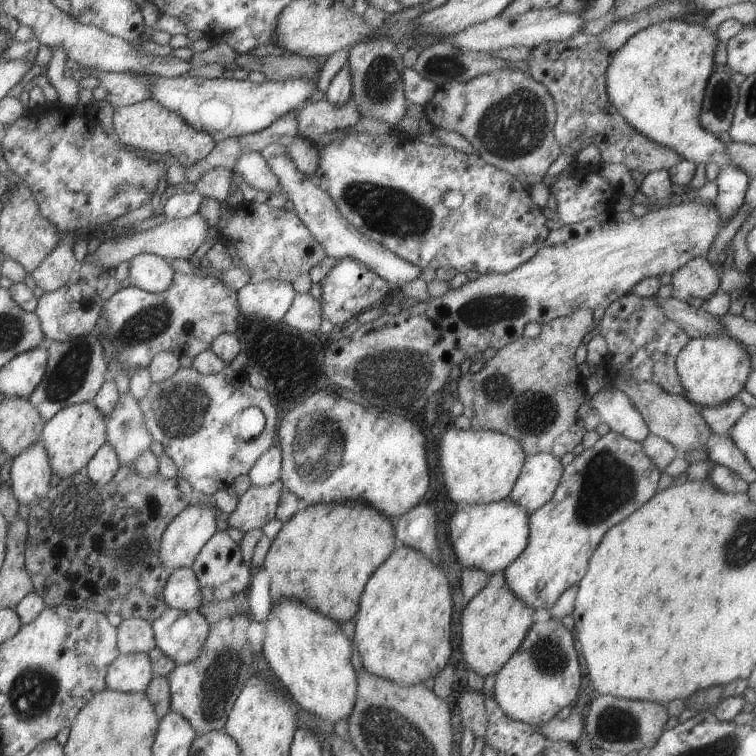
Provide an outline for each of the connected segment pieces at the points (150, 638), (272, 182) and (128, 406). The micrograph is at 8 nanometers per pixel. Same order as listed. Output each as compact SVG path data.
M139 618L124 619L118 630L118 648L121 654L147 653L156 647L151 622Z
M242 150L233 170L259 191L276 194L283 190L276 173L268 166L261 152Z
M132 393L121 394L116 408L108 416L106 423L107 442L118 455L120 464L134 471L136 460L142 452L150 450L154 442L148 432L139 400Z

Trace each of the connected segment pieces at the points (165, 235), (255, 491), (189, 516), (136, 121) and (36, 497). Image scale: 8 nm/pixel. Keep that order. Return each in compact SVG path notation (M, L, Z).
M199 212L193 214L190 218L167 219L162 224L156 225L146 231L137 233L131 231L130 234L122 234L120 237L115 237L112 240L108 240L108 242L104 242L95 252L85 256L82 263L94 262L94 264L102 266L108 272L110 269L119 266L124 260L132 260L132 258L144 252L153 252L169 262L172 259L180 258L190 260L194 252L206 240L208 226L209 224L200 216Z
M281 479L268 486L251 485L246 493L239 496L236 510L229 514L228 527L238 528L245 533L262 529L276 518L277 506L285 489Z
M213 503L188 505L164 531L160 544L160 562L166 570L178 570L178 568L191 568L198 554L206 542L208 542L218 528L216 527L216 511L217 508Z
M147 98L142 102L128 106L118 106L114 109L114 130L115 137L133 150L140 150L150 156L154 154L172 154L180 161L180 164L194 166L202 158L206 158L209 152L216 146L210 133L198 132L186 122L177 112L162 108L158 102Z
M42 441L15 456L11 467L11 487L20 504L30 506L46 498L53 470Z

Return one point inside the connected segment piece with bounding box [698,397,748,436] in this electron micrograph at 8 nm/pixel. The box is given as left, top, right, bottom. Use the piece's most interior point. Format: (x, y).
(721, 419)

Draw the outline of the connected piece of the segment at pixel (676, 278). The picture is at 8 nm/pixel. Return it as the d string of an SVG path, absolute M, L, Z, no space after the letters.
M706 256L690 258L672 274L672 298L689 302L692 298L708 299L720 290L720 274Z

